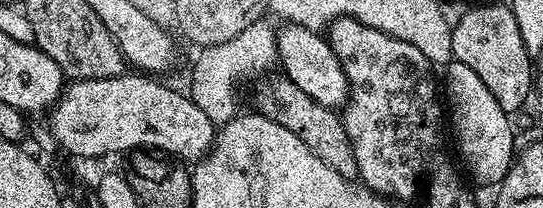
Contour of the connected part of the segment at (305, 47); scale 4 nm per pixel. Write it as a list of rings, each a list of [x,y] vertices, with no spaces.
[[[284,23],[281,28],[276,31],[276,46],[279,52],[277,60],[283,68],[284,77],[324,107],[340,109],[347,100],[348,80],[330,41],[318,31],[303,25]]]

